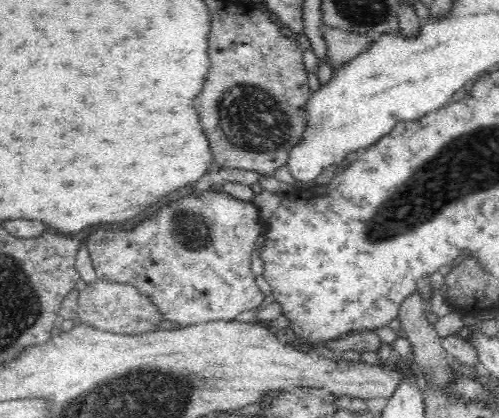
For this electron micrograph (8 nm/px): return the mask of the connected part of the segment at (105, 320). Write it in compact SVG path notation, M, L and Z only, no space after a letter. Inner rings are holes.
M97 277L94 281L87 282L85 288L79 291L78 299L77 316L81 323L102 331L138 335L156 330L156 325L164 320L149 297L142 295L137 287L125 283L112 283Z

